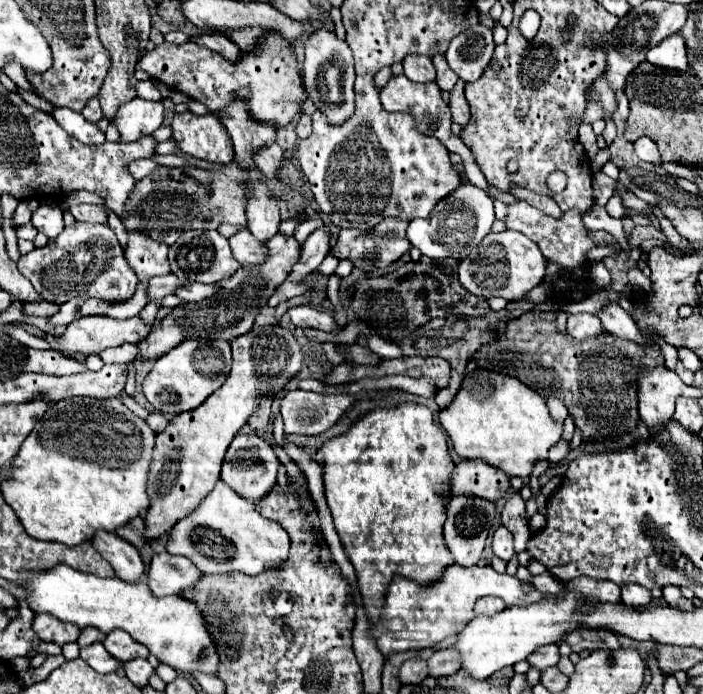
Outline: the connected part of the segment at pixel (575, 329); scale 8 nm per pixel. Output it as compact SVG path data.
M581 313L581 315L571 315L567 321L567 333L575 337L577 341L583 341L587 337L595 337L603 333L603 327L599 319L591 313Z

